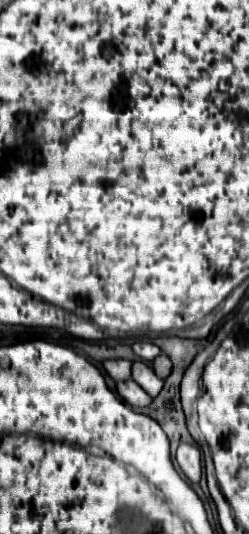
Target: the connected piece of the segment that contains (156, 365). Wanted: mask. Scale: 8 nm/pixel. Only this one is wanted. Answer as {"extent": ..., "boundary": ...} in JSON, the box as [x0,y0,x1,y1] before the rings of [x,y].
{"extent":[153,354,173,380],"boundary":[[[161,354],[161,356],[157,356],[157,358],[153,360],[153,370],[155,370],[155,374],[157,374],[159,378],[163,378],[163,380],[171,374],[171,368],[173,368],[173,362],[171,362],[171,358],[169,358],[167,354]]]}

